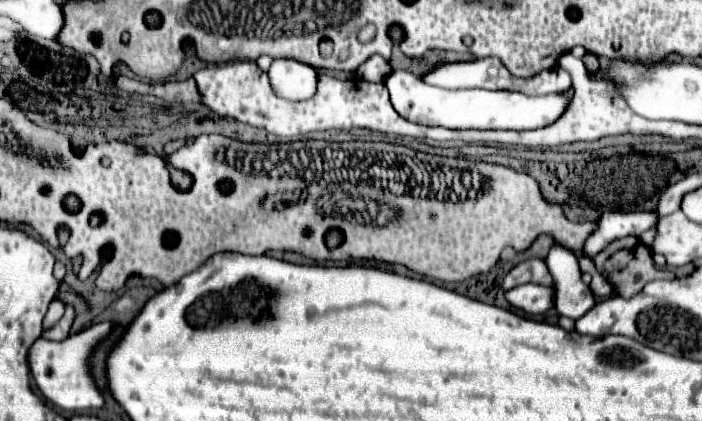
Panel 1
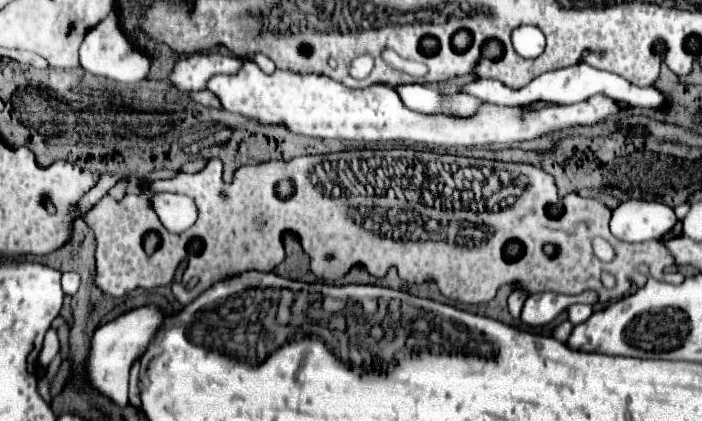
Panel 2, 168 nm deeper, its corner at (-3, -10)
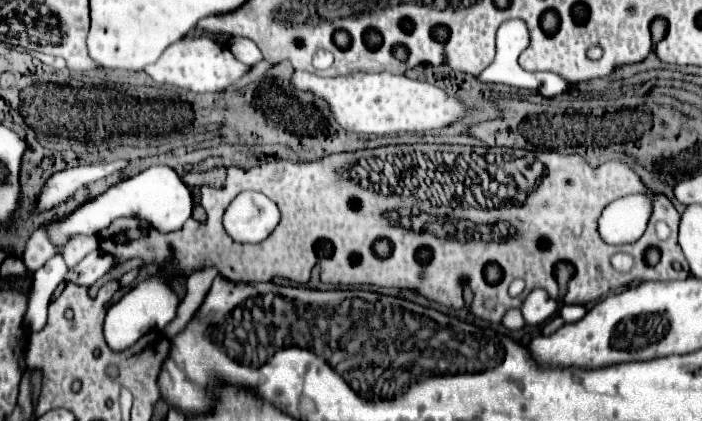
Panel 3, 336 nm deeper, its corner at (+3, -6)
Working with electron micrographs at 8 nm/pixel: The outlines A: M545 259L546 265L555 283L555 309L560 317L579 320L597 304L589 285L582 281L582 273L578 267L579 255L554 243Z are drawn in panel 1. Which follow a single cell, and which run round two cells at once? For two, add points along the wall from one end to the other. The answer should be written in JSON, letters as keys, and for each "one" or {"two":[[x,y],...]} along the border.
{"A":"one"}

